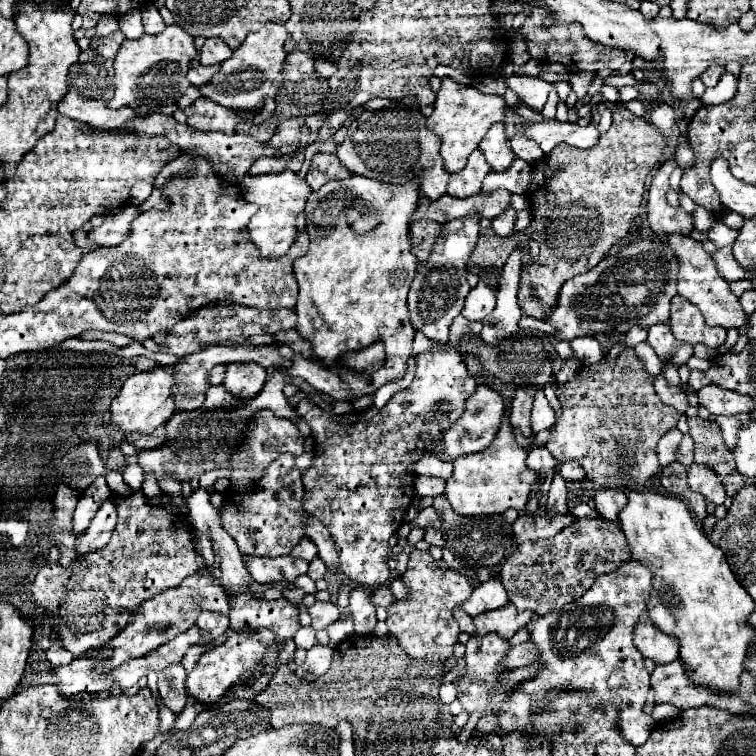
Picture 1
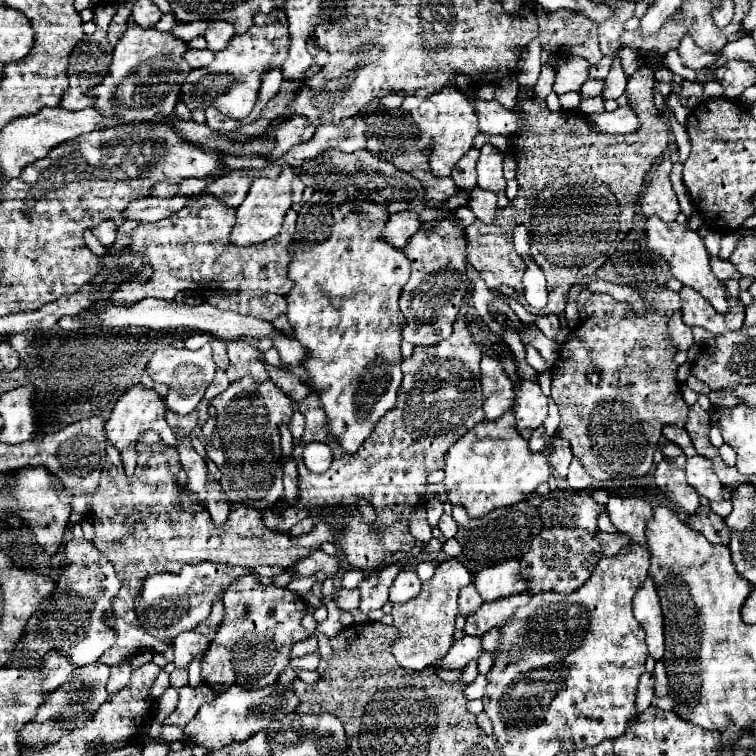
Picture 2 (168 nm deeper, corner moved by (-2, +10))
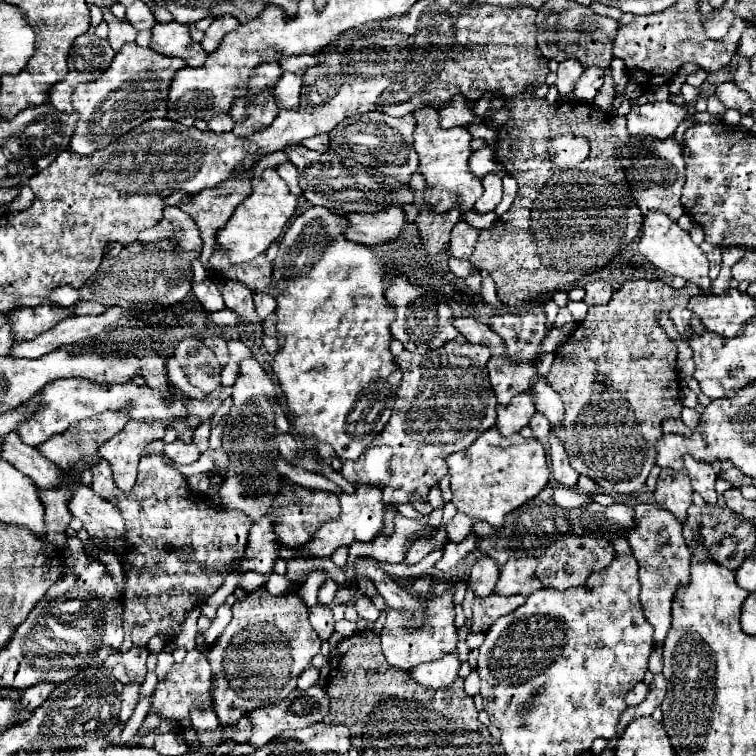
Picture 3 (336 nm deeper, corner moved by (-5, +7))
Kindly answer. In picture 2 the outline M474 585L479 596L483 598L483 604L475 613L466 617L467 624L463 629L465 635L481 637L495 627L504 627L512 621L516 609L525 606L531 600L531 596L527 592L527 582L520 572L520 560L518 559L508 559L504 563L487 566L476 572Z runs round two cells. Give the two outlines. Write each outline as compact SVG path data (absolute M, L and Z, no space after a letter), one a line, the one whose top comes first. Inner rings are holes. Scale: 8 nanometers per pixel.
M508 559L504 563L487 566L475 573L474 585L483 602L492 602L527 592L527 582L520 572L520 560Z
M524 592L497 601L483 602L475 613L466 617L467 624L463 629L463 633L469 636L481 637L487 631L495 629L495 627L504 627L512 621L516 609L525 606L530 600L530 594Z

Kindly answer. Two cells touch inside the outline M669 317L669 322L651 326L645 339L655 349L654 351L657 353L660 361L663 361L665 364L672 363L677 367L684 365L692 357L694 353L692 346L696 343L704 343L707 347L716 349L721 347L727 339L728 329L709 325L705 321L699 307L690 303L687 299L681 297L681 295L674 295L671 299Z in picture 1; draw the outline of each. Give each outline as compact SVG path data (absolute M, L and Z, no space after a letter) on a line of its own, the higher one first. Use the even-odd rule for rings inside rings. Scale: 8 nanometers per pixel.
M674 295L669 306L670 320L673 336L692 346L704 343L709 348L721 347L727 339L727 330L722 327L709 325L697 305L690 303L681 295Z
M668 322L653 325L648 332L645 341L655 349L655 353L663 363L672 363L679 367L692 357L694 353L692 345L675 338Z

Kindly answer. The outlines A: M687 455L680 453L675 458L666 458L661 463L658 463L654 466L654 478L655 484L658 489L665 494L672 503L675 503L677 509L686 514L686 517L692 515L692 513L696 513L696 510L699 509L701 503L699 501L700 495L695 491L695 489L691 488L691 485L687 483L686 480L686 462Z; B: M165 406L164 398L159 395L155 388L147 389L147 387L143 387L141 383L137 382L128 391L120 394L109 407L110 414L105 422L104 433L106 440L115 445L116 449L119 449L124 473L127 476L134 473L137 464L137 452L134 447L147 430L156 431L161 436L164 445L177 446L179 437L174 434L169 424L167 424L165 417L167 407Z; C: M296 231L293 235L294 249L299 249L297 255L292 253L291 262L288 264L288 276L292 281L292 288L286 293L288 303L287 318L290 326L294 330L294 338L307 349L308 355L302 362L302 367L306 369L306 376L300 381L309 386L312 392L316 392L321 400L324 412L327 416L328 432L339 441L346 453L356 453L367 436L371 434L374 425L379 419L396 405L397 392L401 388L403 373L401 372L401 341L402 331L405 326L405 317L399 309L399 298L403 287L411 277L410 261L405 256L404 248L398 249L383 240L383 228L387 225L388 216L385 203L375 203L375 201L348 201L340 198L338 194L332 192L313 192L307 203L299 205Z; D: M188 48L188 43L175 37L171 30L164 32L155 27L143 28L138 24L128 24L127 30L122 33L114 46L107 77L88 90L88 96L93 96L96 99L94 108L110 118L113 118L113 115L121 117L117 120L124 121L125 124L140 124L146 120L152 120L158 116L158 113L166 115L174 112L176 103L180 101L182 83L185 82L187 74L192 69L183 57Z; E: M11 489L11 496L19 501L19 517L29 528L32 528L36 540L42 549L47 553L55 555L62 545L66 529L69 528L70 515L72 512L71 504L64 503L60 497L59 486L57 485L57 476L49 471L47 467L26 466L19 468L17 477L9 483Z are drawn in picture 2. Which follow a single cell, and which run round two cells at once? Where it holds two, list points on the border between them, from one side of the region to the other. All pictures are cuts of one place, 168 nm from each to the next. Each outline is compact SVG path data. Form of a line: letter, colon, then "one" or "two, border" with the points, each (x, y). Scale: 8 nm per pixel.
A: one
B: one
C: one
D: one
E: one

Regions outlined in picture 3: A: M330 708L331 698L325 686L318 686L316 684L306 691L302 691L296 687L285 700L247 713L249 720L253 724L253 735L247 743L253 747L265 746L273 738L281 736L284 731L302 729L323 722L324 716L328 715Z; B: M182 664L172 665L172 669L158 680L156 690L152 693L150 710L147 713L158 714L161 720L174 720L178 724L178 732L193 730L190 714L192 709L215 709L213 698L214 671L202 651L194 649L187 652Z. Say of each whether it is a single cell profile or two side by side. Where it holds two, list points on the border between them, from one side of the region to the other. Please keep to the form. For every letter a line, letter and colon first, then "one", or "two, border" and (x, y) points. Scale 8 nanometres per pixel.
A: one
B: one

